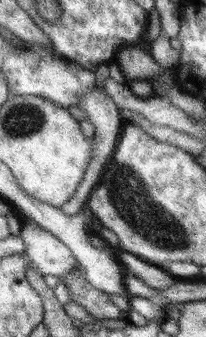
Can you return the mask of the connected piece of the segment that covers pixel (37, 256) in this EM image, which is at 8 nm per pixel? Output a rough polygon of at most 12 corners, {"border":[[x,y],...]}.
{"border":[[33,220],[19,236],[29,266],[62,278],[78,267],[71,250]]}

